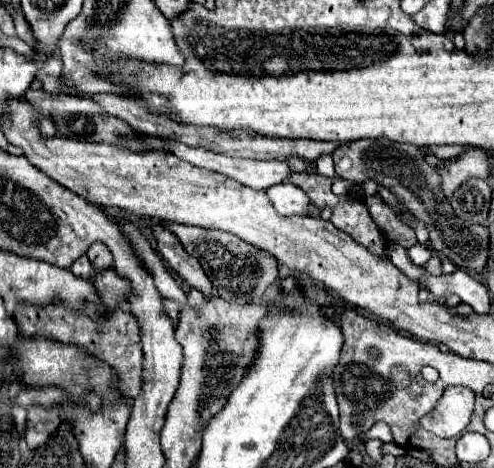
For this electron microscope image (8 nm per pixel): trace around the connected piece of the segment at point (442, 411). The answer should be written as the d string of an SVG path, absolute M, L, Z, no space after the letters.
M461 386L448 387L433 413L421 419L421 427L441 438L459 437L459 433L469 425L474 405L472 391Z

